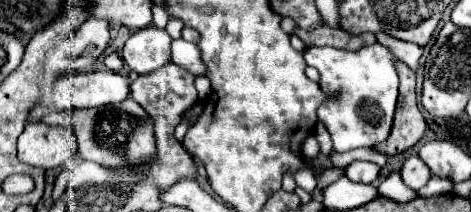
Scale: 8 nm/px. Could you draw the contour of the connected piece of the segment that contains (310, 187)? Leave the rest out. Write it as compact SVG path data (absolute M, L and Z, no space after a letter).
M305 168L299 170L294 175L297 186L303 188L305 191L311 193L316 188L316 177L313 174L313 168Z

